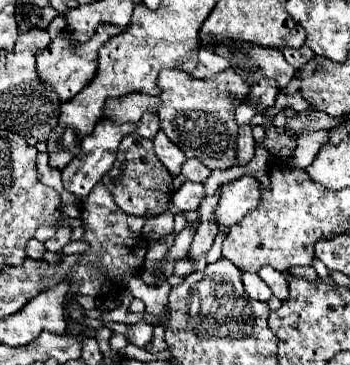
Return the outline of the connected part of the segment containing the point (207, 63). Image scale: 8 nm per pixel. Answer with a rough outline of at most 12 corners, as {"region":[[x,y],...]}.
{"region":[[203,47],[193,77],[211,77],[227,67],[227,59]]}

